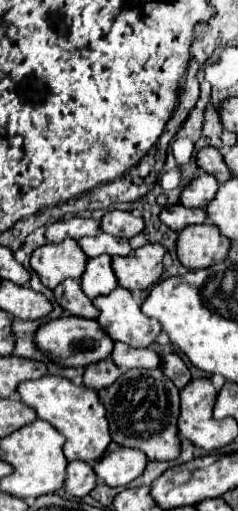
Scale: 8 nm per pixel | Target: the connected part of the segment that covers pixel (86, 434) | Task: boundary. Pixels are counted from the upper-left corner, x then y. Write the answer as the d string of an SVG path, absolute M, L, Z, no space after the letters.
M45 375L35 381L23 381L17 389L19 401L31 407L39 419L49 421L59 433L65 435L63 455L67 461L85 461L93 463L101 453L105 453L107 445L111 443L109 425L105 419L105 407L99 403L97 391L91 391L85 385L75 385L65 377L59 375Z

